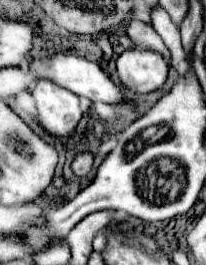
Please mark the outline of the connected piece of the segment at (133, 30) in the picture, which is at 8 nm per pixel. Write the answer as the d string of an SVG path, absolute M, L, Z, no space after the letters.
M130 21L130 25L126 27L126 33L136 47L156 49L156 53L160 53L168 61L168 49L164 49L164 41L160 41L160 35L152 29L152 25L146 25L142 21Z

